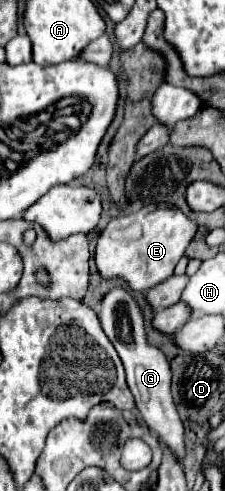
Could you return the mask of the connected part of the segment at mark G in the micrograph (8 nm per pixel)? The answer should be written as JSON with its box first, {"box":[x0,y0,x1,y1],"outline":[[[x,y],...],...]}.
{"box":[99,287,183,459],"outline":[[[113,287],[103,299],[99,301],[99,321],[103,325],[105,335],[117,349],[125,373],[127,373],[127,385],[135,397],[135,405],[139,409],[141,419],[147,423],[147,427],[157,433],[157,437],[173,449],[177,459],[183,459],[183,423],[179,419],[177,407],[171,397],[171,365],[167,357],[157,349],[155,345],[149,345],[147,331],[145,331],[145,319],[139,303],[133,299],[133,295],[125,287]]]}

